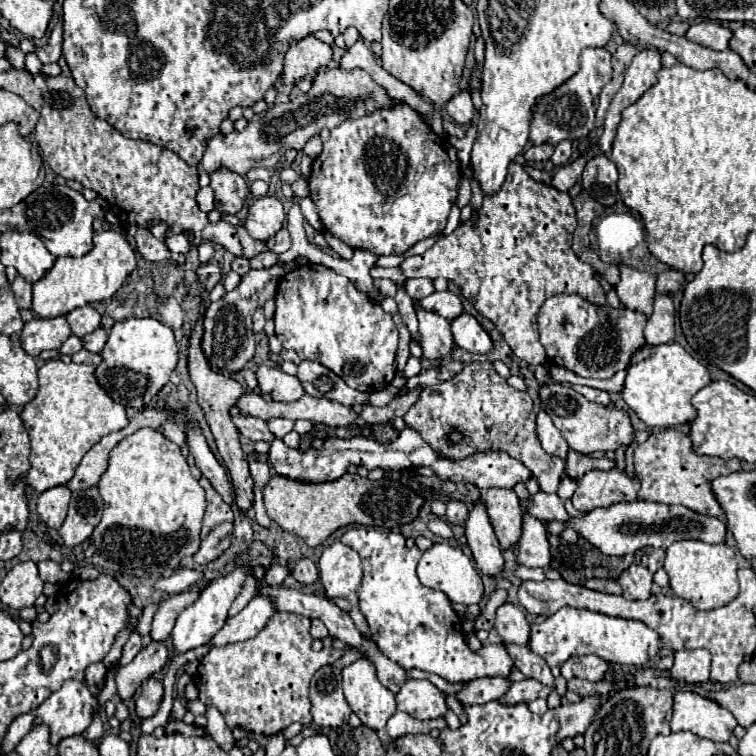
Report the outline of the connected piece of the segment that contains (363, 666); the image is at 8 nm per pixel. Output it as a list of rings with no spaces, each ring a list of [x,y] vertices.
[[[356,660],[354,664],[342,670],[342,688],[344,696],[354,710],[354,714],[368,728],[384,734],[388,718],[396,712],[394,694],[384,688],[372,668],[370,660]]]

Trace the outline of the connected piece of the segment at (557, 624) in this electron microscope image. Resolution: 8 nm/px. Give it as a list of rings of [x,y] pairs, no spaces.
[[[564,606],[556,614],[548,616],[542,624],[532,624],[530,634],[530,650],[542,656],[548,666],[562,666],[572,656],[596,654],[610,664],[646,664],[648,660],[656,658],[662,648],[660,636],[648,628],[644,622],[612,618],[600,612],[584,610],[584,608],[570,608]]]

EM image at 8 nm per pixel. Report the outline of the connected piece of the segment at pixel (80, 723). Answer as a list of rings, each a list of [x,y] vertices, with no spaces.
[[[66,680],[60,690],[52,692],[34,712],[34,724],[44,724],[50,730],[50,744],[56,746],[62,738],[82,734],[90,722],[92,714],[98,710],[96,696],[90,694],[86,682]]]

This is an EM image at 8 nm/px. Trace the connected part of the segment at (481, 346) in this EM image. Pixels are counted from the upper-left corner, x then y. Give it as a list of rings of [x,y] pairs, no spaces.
[[[460,314],[452,320],[452,334],[454,342],[472,354],[488,354],[494,348],[490,334],[470,314]]]

